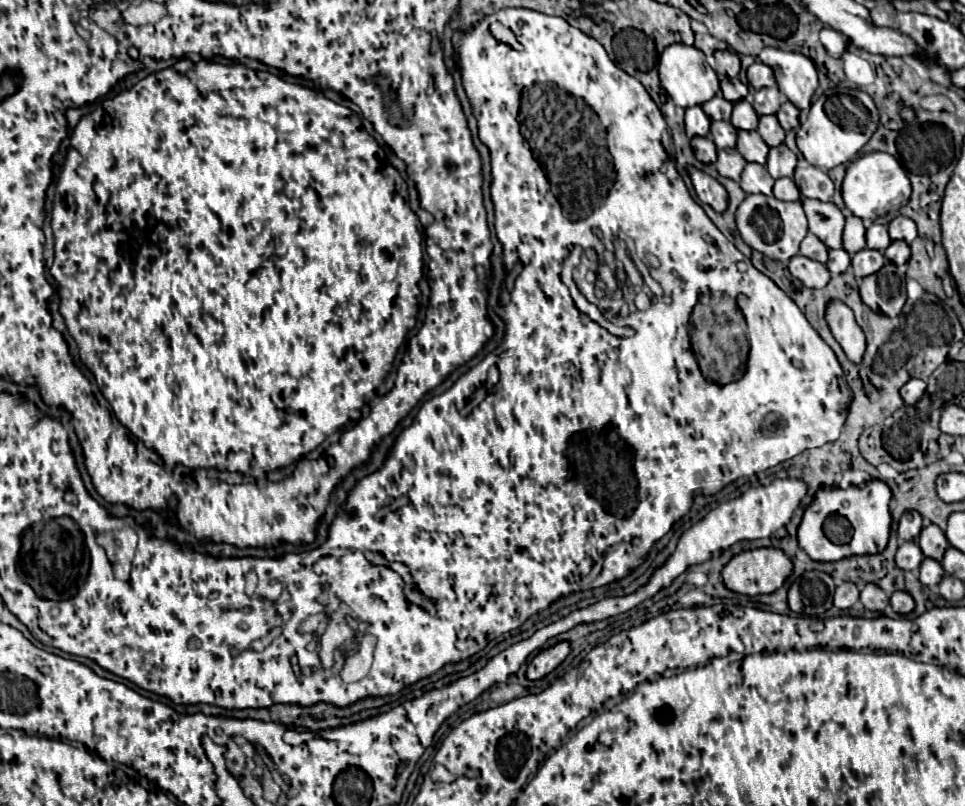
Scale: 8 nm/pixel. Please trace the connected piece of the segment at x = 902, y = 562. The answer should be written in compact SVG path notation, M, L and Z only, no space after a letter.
M906 541L898 547L896 553L896 565L904 571L916 571L920 563L924 561L924 553L916 541Z

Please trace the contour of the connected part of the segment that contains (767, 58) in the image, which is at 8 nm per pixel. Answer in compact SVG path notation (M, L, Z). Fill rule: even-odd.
M764 47L764 51L758 55L758 61L774 71L778 89L800 109L800 117L804 119L810 111L812 95L818 87L818 73L812 59L802 53Z

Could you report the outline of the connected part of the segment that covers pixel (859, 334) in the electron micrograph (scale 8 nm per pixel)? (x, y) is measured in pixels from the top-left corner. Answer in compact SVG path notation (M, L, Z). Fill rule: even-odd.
M830 301L826 309L826 321L832 335L842 345L846 357L858 365L866 351L866 337L860 325L854 321L852 309L840 301Z

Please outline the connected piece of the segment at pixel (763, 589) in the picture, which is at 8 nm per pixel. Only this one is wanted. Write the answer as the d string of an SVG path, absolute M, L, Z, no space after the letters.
M764 547L742 551L740 555L732 557L722 569L722 579L730 591L754 597L780 589L792 571L794 567L786 553Z

